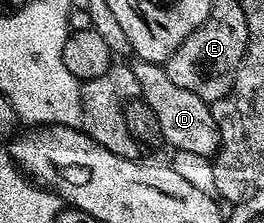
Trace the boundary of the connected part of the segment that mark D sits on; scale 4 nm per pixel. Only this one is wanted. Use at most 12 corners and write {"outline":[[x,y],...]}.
{"outline":[[161,64],[134,75],[159,138],[215,156],[211,106],[175,85]]}

